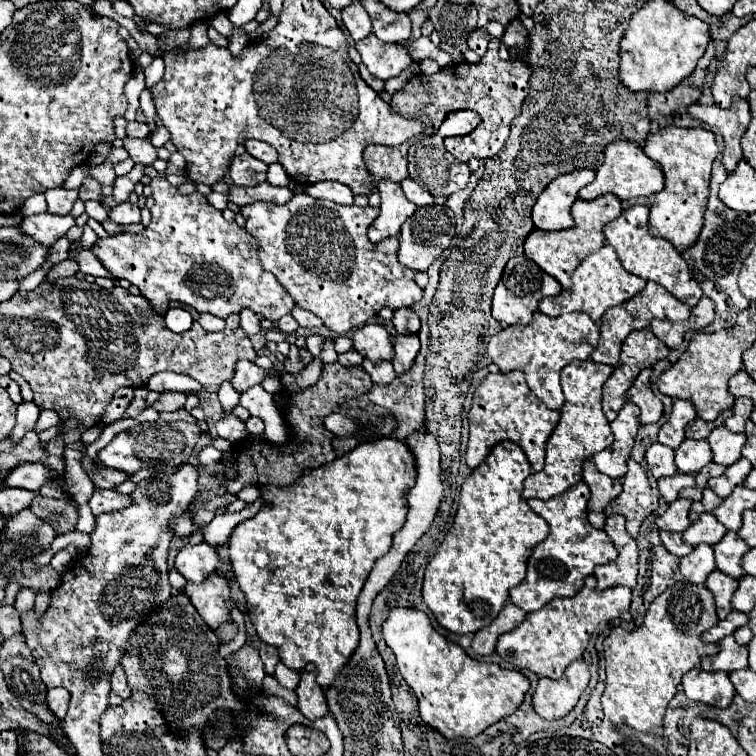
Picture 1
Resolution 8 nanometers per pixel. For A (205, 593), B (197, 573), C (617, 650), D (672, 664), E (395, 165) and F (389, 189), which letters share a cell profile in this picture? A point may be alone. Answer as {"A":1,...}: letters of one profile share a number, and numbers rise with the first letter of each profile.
{"A":1,"B":2,"C":3,"D":3,"E":4,"F":5}

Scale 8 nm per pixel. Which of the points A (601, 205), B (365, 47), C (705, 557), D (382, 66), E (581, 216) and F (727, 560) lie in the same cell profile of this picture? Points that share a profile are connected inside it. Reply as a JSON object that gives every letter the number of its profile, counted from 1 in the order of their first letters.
{"A":1,"B":2,"C":3,"D":2,"E":1,"F":4}

